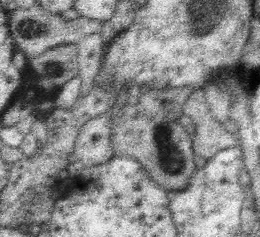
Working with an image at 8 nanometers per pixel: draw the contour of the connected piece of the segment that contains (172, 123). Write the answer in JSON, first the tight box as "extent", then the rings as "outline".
{"extent":[111,86,196,191],"outline":[[[189,86],[179,88],[151,89],[141,96],[136,104],[127,103],[111,113],[111,142],[114,156],[131,157],[149,174],[150,178],[166,191],[184,190],[188,186],[196,166],[193,161],[192,135],[186,131],[177,118],[194,90]]]}

